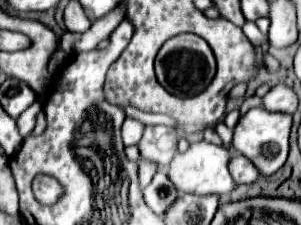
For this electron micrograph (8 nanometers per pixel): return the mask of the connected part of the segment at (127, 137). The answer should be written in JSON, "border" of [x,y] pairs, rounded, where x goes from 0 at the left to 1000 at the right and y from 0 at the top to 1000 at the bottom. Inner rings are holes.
{"border":[[[419,529],[412,556],[405,556],[405,618],[412,618],[412,644],[452,644],[472,609],[472,582],[478,582],[478,556],[452,529]]]}

